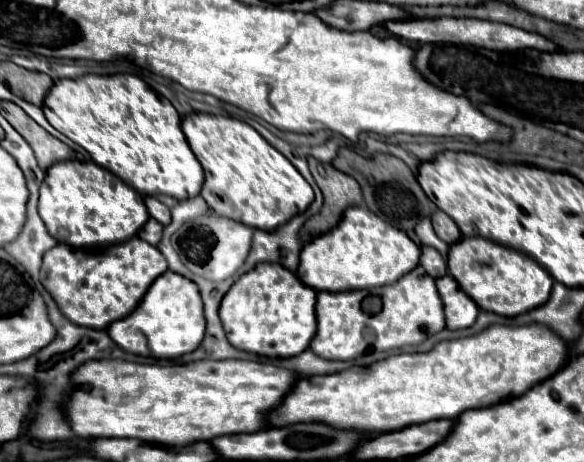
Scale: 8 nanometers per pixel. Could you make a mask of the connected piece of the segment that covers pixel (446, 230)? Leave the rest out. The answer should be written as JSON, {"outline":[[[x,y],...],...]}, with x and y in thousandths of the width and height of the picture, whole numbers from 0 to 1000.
{"outline":[[[747,457],[747,461],[740,465],[740,487],[743,487],[747,509],[750,509],[757,522],[764,522],[767,530],[781,526],[781,522],[791,513],[784,487],[781,487],[764,461],[757,461],[757,457]]]}

